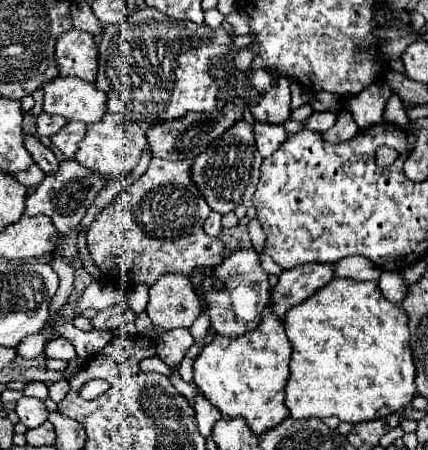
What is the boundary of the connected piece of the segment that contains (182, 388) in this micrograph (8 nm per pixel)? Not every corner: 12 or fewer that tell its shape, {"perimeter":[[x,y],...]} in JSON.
{"perimeter":[[172,368],[174,388],[194,404],[196,384],[184,382],[178,368]]}

